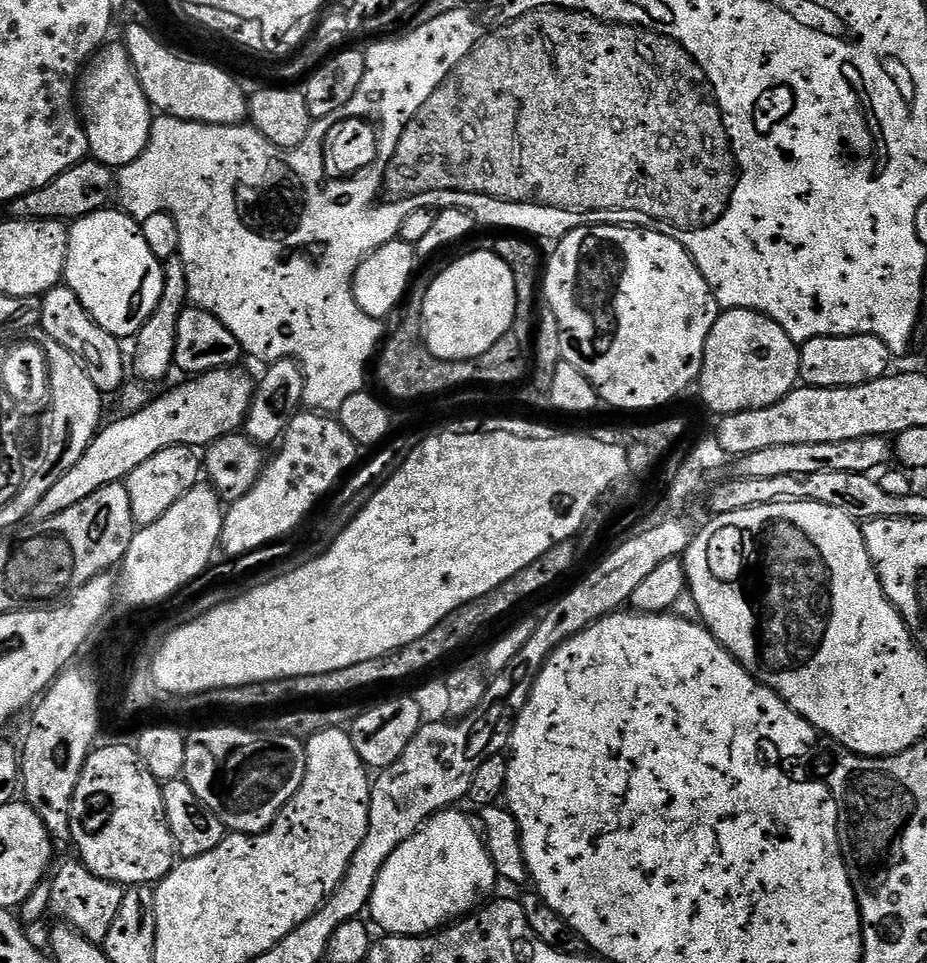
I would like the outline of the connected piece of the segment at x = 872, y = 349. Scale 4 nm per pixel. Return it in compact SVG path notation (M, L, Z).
M819 336L810 338L799 345L800 380L809 388L845 388L846 386L862 386L866 382L874 382L878 378L889 375L888 368L894 363L892 351L882 342L882 338L873 336Z

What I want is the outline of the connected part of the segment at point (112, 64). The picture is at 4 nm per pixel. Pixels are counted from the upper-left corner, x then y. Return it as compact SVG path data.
M105 43L84 65L78 80L78 111L88 139L91 159L119 170L146 150L154 119L132 59L123 43Z

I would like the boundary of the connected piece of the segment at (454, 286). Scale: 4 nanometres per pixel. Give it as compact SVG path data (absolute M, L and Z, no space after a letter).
M495 251L472 252L461 260L453 262L449 268L444 268L432 280L432 285L427 285L424 293L424 305L420 311L422 317L422 335L424 345L428 352L434 354L439 360L473 360L494 342L498 342L503 336L509 335L512 326L516 322L516 283L514 274L502 258L496 256Z

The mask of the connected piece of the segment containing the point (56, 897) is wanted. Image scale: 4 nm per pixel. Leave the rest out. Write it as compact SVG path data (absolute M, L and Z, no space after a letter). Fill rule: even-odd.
M72 858L69 864L55 869L51 877L53 913L57 912L63 923L76 929L92 944L103 945L110 925L114 922L114 914L118 914L118 906L122 906L125 889L121 885L98 878L88 867L80 863L79 859Z

